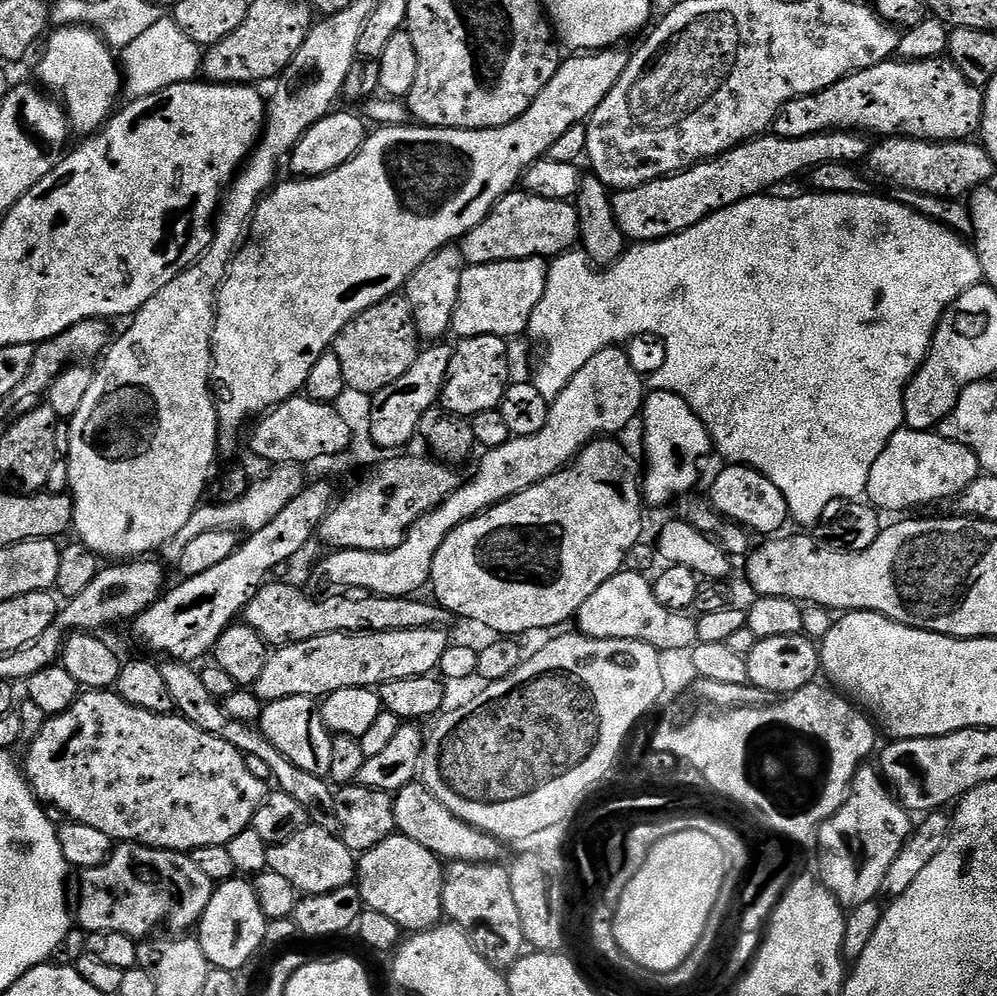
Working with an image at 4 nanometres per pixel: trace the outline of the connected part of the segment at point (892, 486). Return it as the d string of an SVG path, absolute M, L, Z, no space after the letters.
M905 426L890 438L886 450L878 454L878 462L874 462L874 470L870 470L866 500L873 508L885 513L904 514L907 508L920 508L939 500L951 501L967 490L981 472L978 458L974 458L966 446L950 442L932 430L916 432Z

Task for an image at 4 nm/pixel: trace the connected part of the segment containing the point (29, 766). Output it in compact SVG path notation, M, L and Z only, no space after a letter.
M114 690L81 691L80 697L65 712L45 719L42 730L38 730L38 734L31 737L29 744L32 745L28 748L28 757L22 760L22 771L27 776L37 800L49 809L57 808L58 811L65 812L68 815L65 817L69 821L94 826L97 830L102 830L102 834L110 834L114 842L144 844L148 848L166 848L170 852L185 854L190 854L198 846L227 845L234 838L238 838L242 830L252 826L252 819L258 806L262 806L270 791L269 781L254 778L254 774L250 774L250 766L246 766L245 756L237 748L230 746L230 742L214 734L206 734L206 730L198 730L198 726L191 724L185 716L179 714L163 716L154 714L150 710L130 706Z

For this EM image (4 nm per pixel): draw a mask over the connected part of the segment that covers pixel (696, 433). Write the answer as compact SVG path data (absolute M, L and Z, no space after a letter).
M649 391L644 397L642 421L644 420L644 456L648 459L648 477L642 480L642 496L649 505L668 504L675 498L684 498L700 480L700 463L713 451L714 445L706 426L694 414L692 407L681 396L673 392Z

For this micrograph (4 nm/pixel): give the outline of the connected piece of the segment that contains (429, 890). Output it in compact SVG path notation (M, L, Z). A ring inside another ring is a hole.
M393 834L359 857L355 883L367 911L386 914L405 933L426 932L445 919L444 869L440 857L410 838Z

